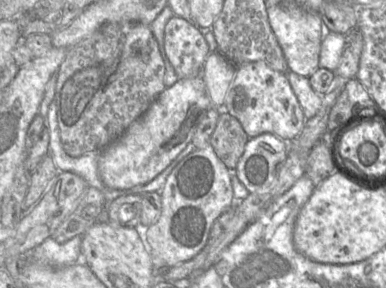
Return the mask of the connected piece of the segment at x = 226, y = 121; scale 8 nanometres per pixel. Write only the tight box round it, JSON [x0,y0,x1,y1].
[210,112,248,169]

